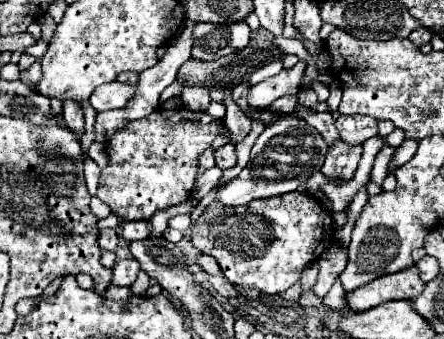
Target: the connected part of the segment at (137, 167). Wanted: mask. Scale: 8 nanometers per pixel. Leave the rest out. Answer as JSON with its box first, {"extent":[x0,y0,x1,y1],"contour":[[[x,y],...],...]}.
{"extent":[97,107,231,221],"contour":[[[185,107],[155,109],[143,119],[129,121],[107,143],[109,163],[101,171],[97,197],[125,221],[149,219],[153,211],[189,199],[197,177],[199,155],[209,149],[215,137],[231,139],[231,131],[221,119]]]}

